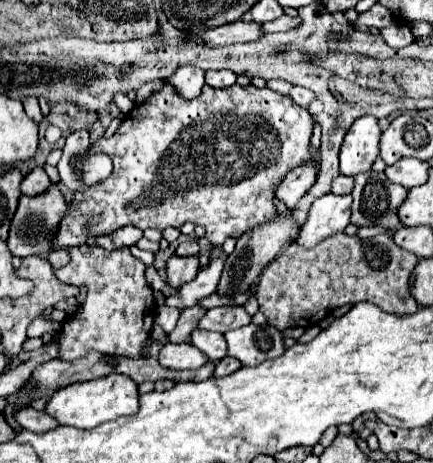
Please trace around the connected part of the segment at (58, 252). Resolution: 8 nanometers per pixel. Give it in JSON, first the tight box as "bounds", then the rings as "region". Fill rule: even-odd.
{"bounds":[49,249,69,269],"region":[[[55,249],[49,253],[49,263],[53,269],[59,269],[63,265],[67,265],[67,259],[69,259],[69,253],[65,249]]]}

